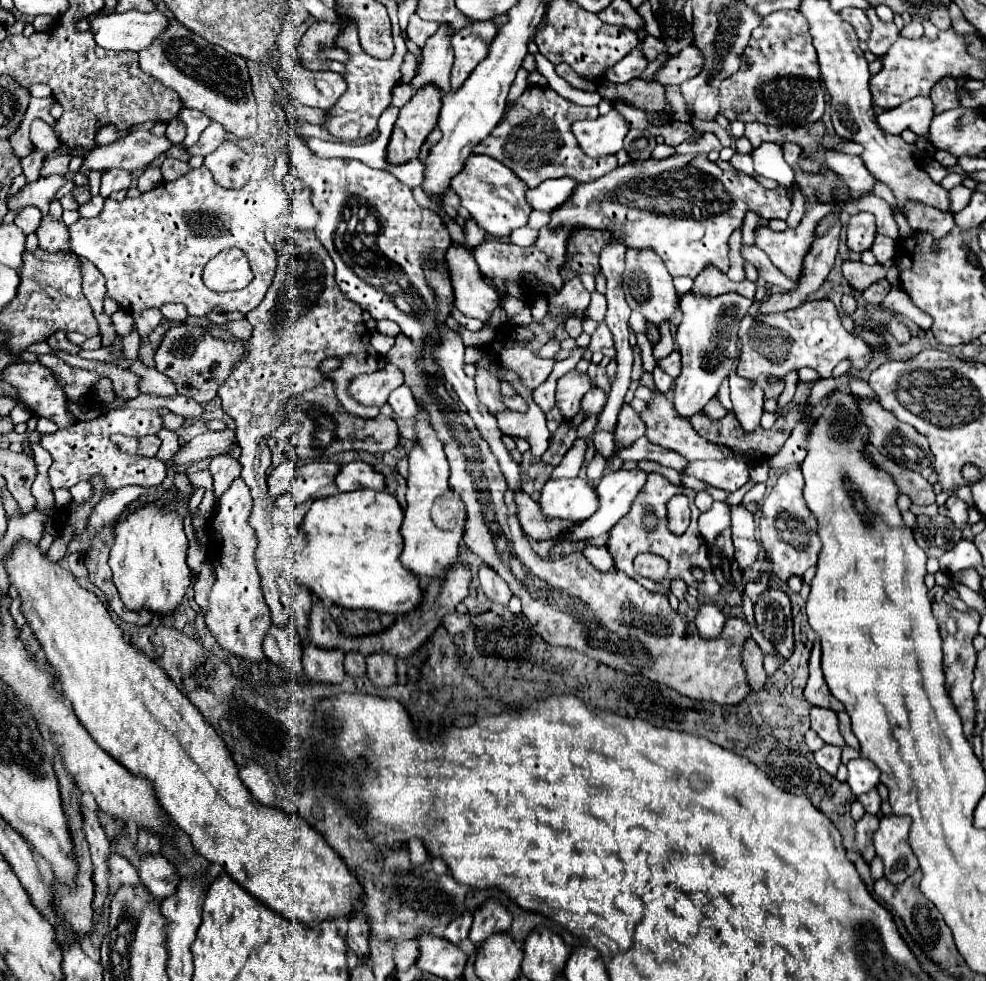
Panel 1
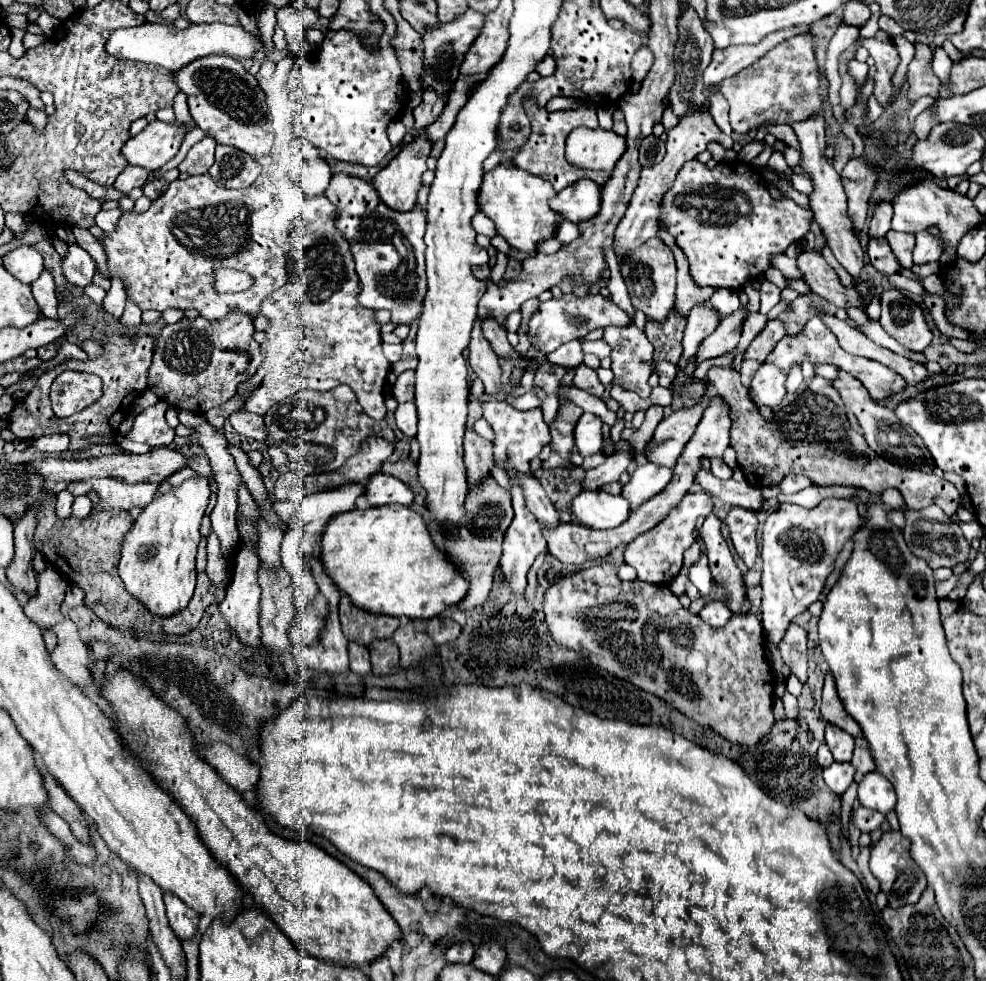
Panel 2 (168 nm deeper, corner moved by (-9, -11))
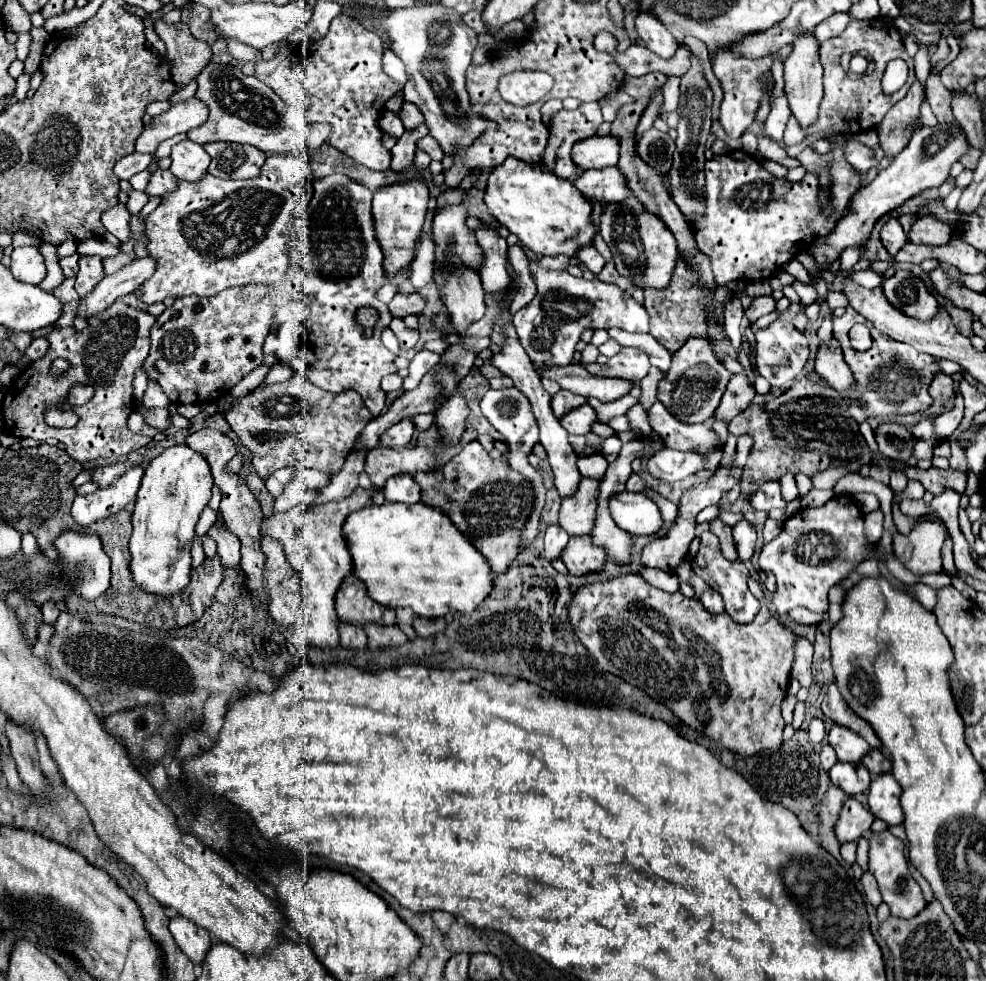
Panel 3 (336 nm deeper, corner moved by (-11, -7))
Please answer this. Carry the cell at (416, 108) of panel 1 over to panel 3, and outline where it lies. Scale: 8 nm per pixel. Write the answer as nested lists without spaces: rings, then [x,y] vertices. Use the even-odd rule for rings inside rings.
[[[424,178],[402,180],[390,186],[382,186],[374,192],[372,216],[376,226],[376,238],[384,252],[384,268],[388,280],[404,278],[402,268],[408,266],[410,260],[414,258],[414,246],[428,210],[428,198],[430,198],[430,190],[428,190],[428,180]]]

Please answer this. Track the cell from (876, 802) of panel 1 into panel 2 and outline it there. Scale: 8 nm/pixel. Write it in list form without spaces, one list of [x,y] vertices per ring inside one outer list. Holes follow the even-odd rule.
[[[856,806],[852,812],[852,824],[860,830],[860,832],[874,832],[876,828],[880,828],[880,824],[884,822],[884,816],[880,812],[868,810],[864,806]]]

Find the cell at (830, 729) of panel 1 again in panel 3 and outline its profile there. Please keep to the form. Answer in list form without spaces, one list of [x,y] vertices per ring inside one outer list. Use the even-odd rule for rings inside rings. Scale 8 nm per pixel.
[[[834,724],[828,732],[828,742],[836,750],[840,762],[858,762],[870,748],[856,732],[838,724]]]

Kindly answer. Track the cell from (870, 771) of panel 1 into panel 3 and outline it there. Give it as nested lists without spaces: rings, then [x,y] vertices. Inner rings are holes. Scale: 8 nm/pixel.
[[[890,772],[876,776],[868,788],[868,806],[872,814],[884,820],[888,826],[900,824],[904,820],[900,808],[900,784],[896,784]]]

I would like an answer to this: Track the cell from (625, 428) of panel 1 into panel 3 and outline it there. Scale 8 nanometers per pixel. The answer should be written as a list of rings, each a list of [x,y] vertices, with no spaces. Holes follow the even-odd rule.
[[[582,478],[572,496],[562,500],[558,524],[570,534],[590,534],[598,510],[602,478]]]

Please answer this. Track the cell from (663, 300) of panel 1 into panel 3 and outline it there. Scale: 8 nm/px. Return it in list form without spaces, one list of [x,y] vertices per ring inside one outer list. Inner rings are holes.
[[[626,198],[620,204],[610,204],[602,214],[602,238],[608,244],[616,270],[620,276],[628,278],[634,288],[642,290],[666,290],[676,268],[678,250],[676,240],[668,228],[664,228],[662,220],[656,220],[650,212],[644,212],[644,206],[638,200]]]

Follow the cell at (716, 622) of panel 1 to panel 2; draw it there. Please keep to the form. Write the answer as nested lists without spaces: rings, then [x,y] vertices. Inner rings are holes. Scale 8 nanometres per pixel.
[[[708,602],[702,610],[700,610],[700,618],[706,622],[706,624],[710,624],[710,626],[714,626],[714,628],[718,628],[718,626],[724,626],[730,618],[732,618],[732,612],[728,610],[728,606],[724,604],[724,602]]]

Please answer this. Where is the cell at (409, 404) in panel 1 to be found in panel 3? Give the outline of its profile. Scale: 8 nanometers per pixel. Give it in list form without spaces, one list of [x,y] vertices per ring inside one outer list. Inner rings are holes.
[[[404,418],[404,420],[400,420],[398,424],[394,424],[388,432],[384,432],[380,446],[390,446],[390,448],[394,448],[394,446],[400,446],[400,444],[410,444],[414,432],[416,432],[414,420],[412,420],[412,418]]]

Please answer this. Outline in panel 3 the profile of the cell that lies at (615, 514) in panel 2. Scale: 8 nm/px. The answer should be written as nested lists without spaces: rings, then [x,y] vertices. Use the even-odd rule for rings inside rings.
[[[618,492],[608,500],[610,516],[618,528],[630,534],[656,534],[662,526],[658,506],[640,492]]]

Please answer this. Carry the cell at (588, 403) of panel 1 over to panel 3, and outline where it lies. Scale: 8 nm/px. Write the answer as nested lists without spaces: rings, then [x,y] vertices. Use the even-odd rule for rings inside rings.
[[[582,404],[580,408],[568,412],[560,422],[564,424],[564,428],[570,434],[582,434],[586,436],[588,432],[592,432],[592,424],[598,420],[594,408],[590,408],[590,404]]]

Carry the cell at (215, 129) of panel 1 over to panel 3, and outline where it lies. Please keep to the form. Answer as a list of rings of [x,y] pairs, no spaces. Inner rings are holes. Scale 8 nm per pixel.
[[[182,140],[172,148],[172,166],[170,172],[180,180],[200,180],[206,174],[206,168],[210,164],[210,156],[204,150],[202,144],[196,144],[192,140]]]

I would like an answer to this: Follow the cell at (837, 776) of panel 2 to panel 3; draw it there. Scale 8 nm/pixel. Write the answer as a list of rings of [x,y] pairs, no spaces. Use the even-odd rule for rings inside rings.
[[[836,762],[830,768],[830,780],[834,786],[842,788],[846,794],[854,796],[854,794],[862,794],[868,790],[870,786],[870,772],[860,764],[860,762]]]

